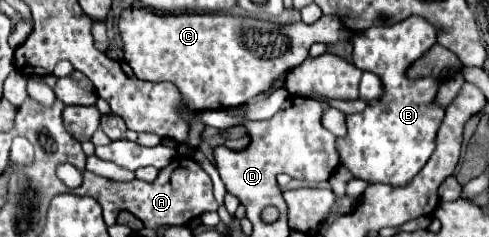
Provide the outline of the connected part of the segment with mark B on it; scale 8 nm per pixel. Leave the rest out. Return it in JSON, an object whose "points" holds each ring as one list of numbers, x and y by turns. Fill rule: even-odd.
{"points":[[409,16,395,24,371,26,353,36,353,64,361,70,377,74,385,88,381,100,369,104,365,112,349,114,347,136,337,138,339,164,355,178,371,184,379,182,393,188,403,188,429,160,437,128,445,116,445,110,435,104,439,80,409,80,405,70,435,42,437,28,421,16]]}

